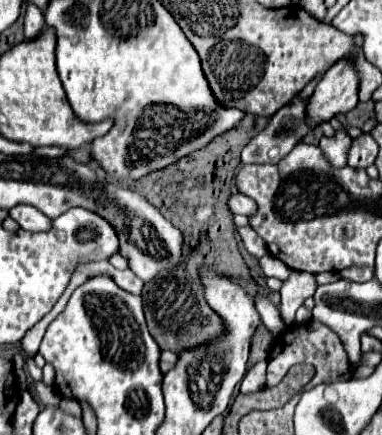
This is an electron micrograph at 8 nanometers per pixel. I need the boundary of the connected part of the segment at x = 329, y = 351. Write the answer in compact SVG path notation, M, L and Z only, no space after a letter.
M315 319L303 323L303 325L297 325L293 329L287 329L277 341L275 341L275 347L269 355L269 367L267 367L267 387L275 387L285 375L287 371L293 367L293 365L299 365L299 363L309 363L315 367L315 377L313 381L309 381L309 385L305 389L311 389L319 383L333 383L337 379L343 379L343 377L351 377L349 373L355 371L355 367L347 361L347 353L341 345L341 339L323 323L317 323Z

